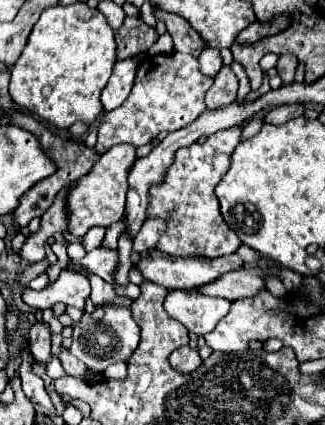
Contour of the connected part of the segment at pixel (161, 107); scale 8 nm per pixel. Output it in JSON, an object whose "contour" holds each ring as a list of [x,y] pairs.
{"contour":[[[174,51],[170,55],[146,57],[138,65],[134,87],[128,99],[118,109],[104,113],[98,129],[98,143],[94,149],[102,155],[118,143],[142,147],[148,141],[156,139],[162,131],[176,131],[190,125],[206,109],[204,95],[210,89],[212,81],[212,77],[200,71],[198,59],[192,55]]]}

